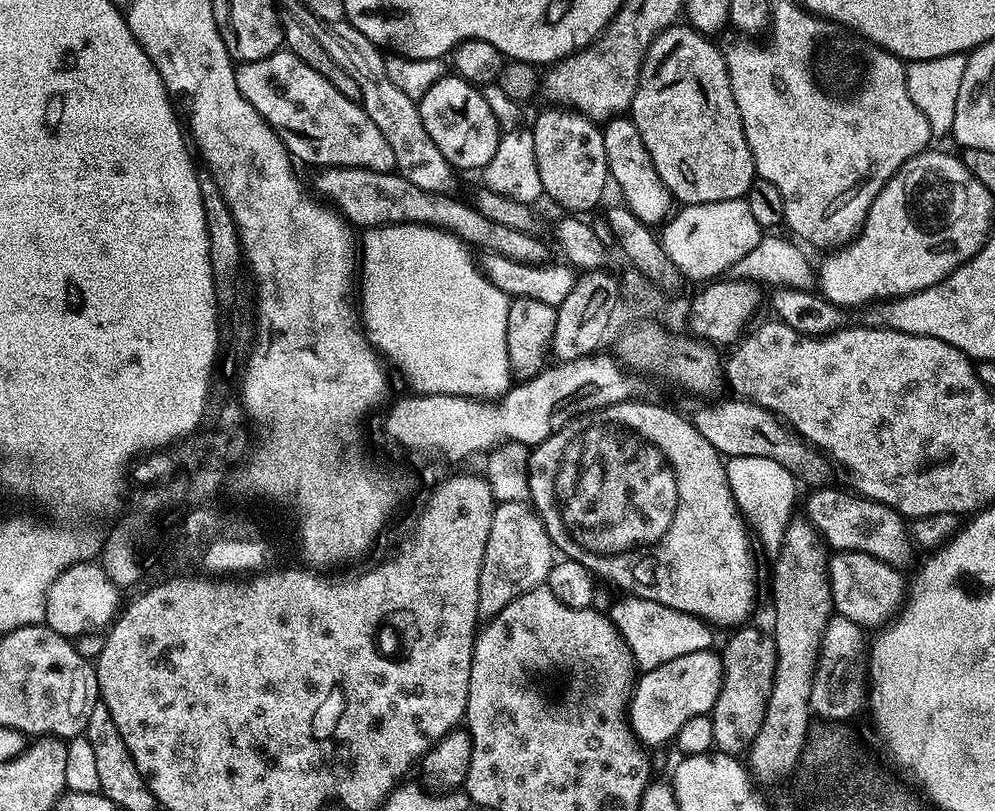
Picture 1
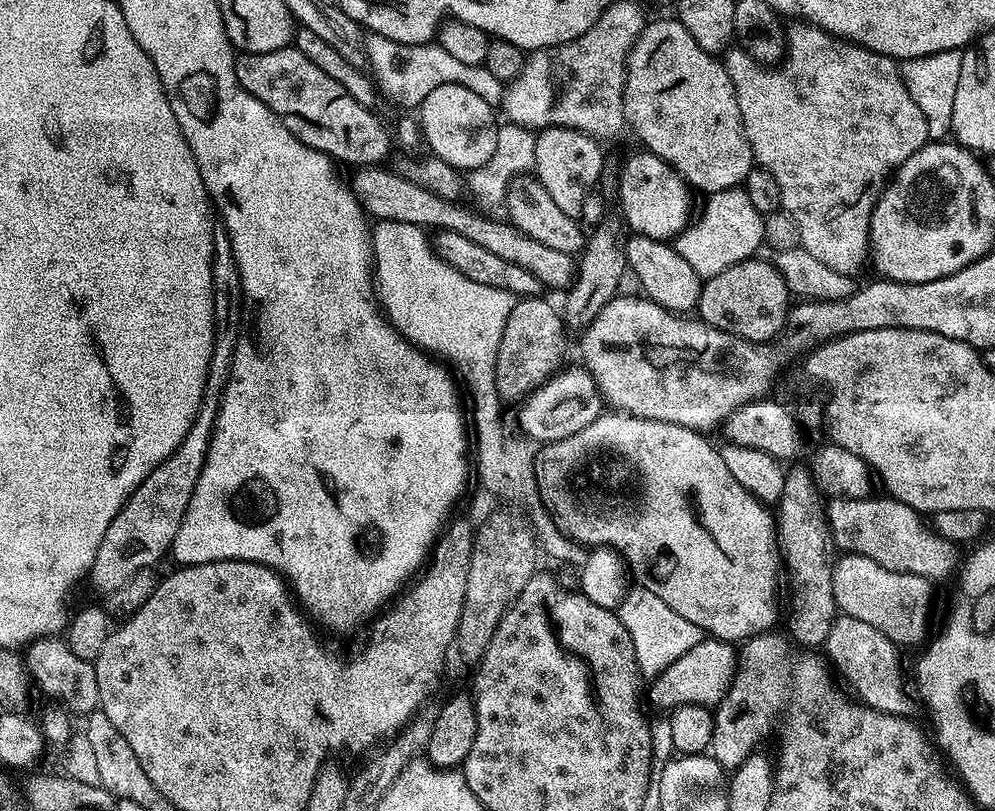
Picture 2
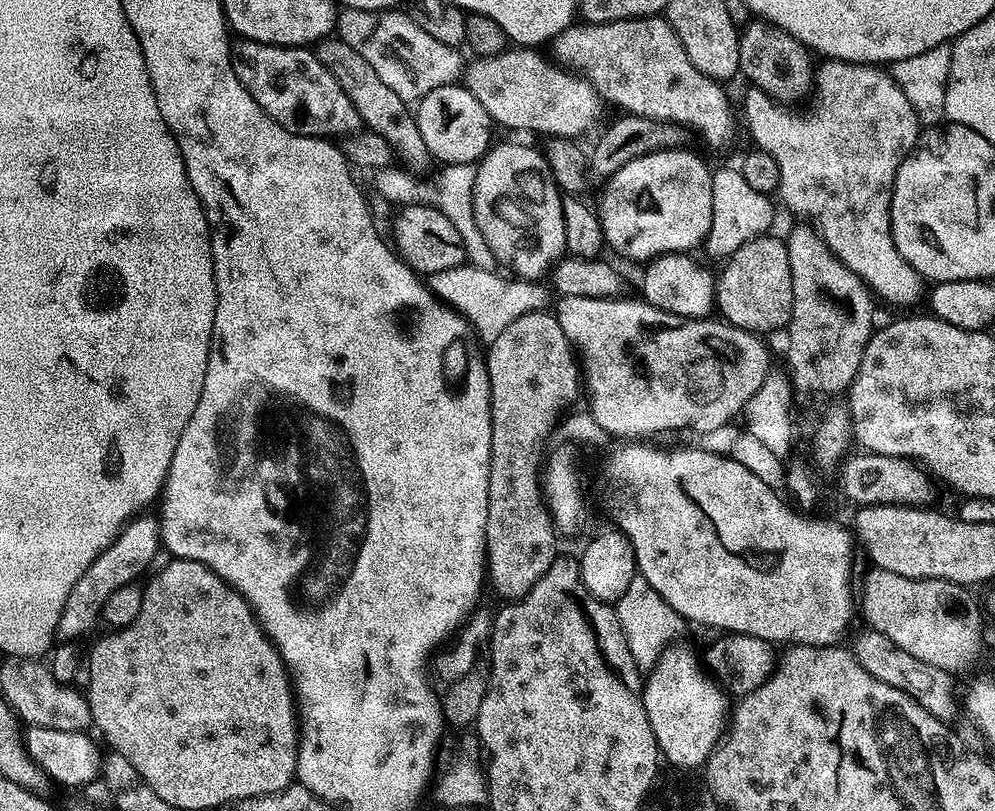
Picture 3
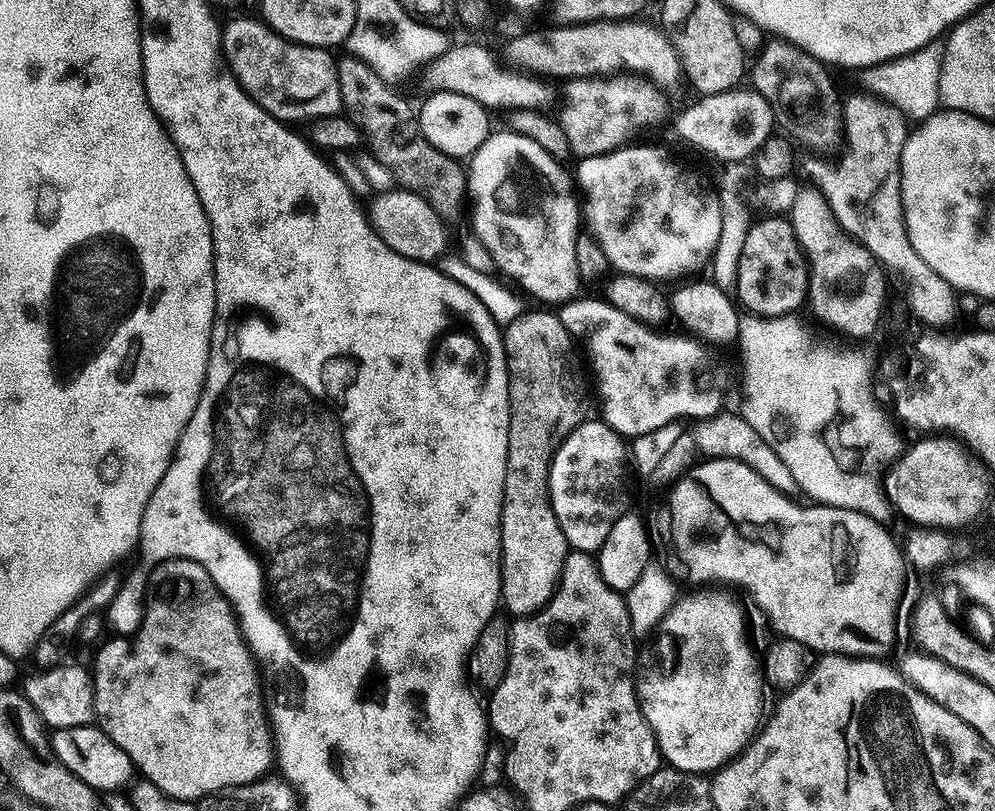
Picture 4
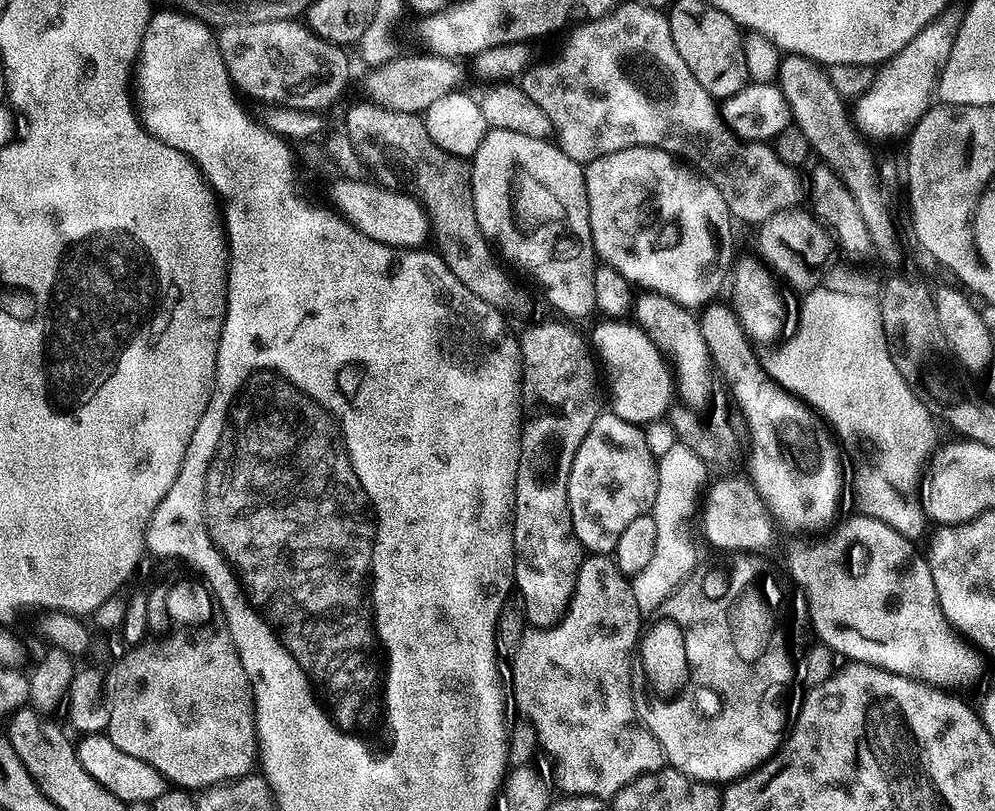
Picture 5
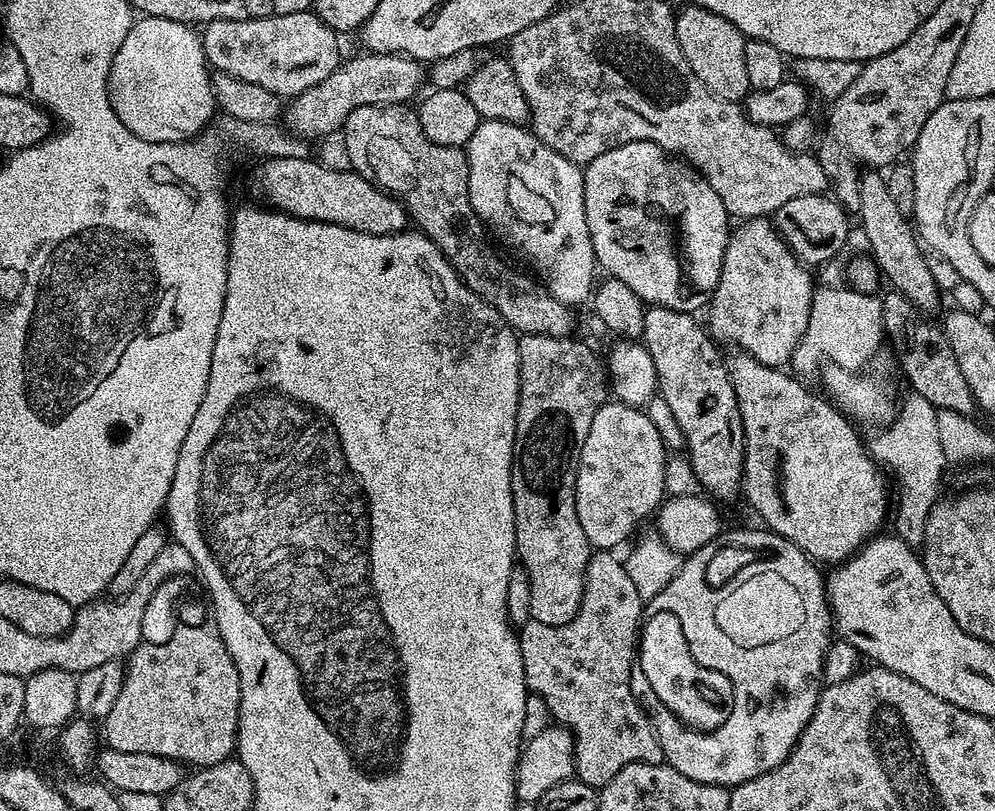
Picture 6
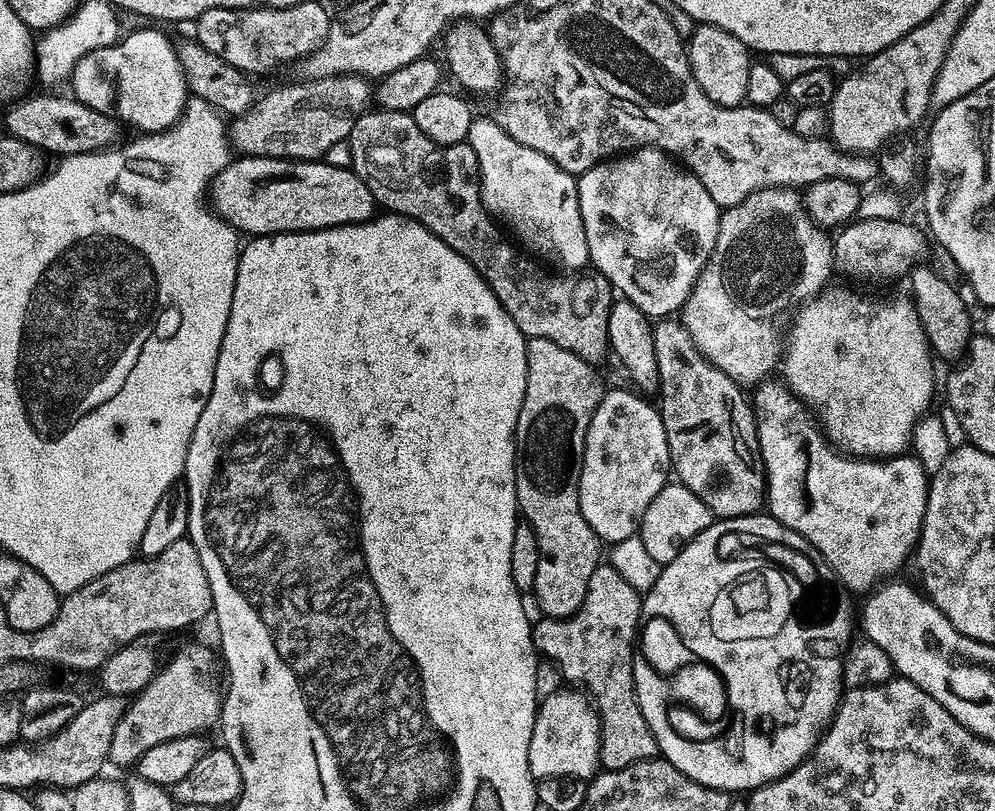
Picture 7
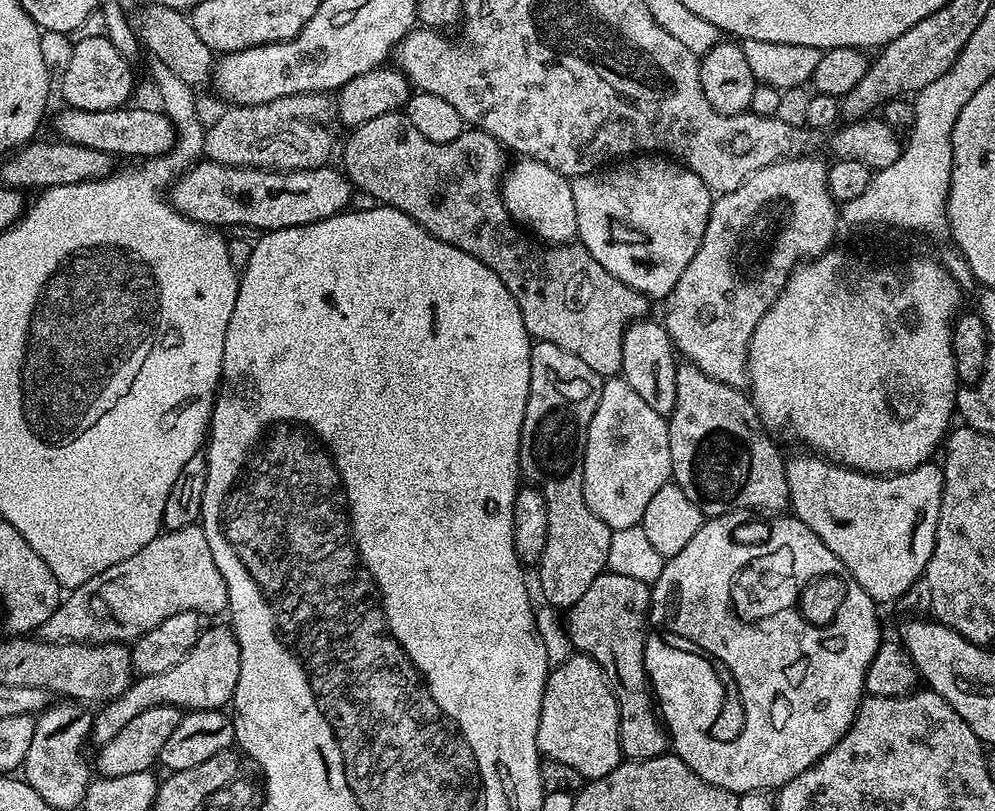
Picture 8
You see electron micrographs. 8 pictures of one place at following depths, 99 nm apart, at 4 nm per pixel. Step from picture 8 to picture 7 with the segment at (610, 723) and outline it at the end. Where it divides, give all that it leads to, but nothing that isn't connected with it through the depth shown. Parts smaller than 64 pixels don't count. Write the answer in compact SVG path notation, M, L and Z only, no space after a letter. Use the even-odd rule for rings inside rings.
M568 691L572 692L556 692L545 700L543 697L536 713L536 725L530 738L528 761L533 777L540 782L550 779L551 776L553 778L561 776L592 778L602 768L599 711L583 691Z

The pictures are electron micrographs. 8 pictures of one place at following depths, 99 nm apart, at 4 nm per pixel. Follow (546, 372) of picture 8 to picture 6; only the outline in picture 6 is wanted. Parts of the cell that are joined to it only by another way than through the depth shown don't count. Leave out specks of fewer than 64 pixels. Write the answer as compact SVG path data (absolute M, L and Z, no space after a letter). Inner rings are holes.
M524 334L520 341L520 405L516 415L516 441L514 442L514 454L512 455L512 501L514 502L514 518L516 519L516 555L530 582L530 614L532 620L546 626L562 626L570 622L578 614L582 594L584 593L584 575L588 559L593 554L593 547L589 544L586 534L582 530L582 522L578 522L576 513L576 463L580 461L582 442L586 442L586 434L590 434L590 422L594 422L594 414L609 399L610 380L606 375L605 365L583 344L572 336L533 336Z

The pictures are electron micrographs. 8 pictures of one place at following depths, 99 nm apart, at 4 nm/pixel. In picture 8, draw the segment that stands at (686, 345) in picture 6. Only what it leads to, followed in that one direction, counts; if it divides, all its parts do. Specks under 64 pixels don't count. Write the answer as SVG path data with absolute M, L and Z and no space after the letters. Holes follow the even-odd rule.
M687 362L677 363L676 385L678 398L674 402L674 410L667 417L674 483L708 518L726 516L729 512L753 510L752 508L765 508L772 512L768 514L783 513L790 504L784 473L786 460L785 457L780 457L780 452L772 441L775 439L761 424L760 415L751 399L741 389L725 387L714 378L702 374L698 366Z

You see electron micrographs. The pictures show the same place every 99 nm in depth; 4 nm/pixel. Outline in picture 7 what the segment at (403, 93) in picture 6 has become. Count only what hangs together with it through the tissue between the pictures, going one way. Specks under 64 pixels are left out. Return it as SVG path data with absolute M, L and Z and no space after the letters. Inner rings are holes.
M363 76L301 79L299 83L263 93L249 112L231 121L230 143L237 153L283 160L324 158L330 146L347 140L354 122L369 107L370 86L368 90L369 81Z

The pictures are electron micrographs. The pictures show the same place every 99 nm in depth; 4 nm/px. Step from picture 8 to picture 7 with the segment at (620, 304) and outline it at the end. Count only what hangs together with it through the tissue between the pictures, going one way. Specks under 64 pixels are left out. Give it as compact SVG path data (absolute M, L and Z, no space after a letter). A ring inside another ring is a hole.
M365 111L354 122L347 140L350 146L351 169L357 172L374 194L377 205L392 214L409 216L426 226L438 238L442 238L455 252L467 256L473 266L484 276L484 281L494 290L502 306L524 331L525 337L550 338L566 350L581 356L589 364L599 365L599 360L609 355L608 319L614 299L612 283L604 276L580 276L584 274L556 274L544 276L531 255L520 256L521 249L507 235L503 236L501 225L490 215L480 201L480 171L478 158L466 142L462 144L435 144L414 122L411 111L387 112Z

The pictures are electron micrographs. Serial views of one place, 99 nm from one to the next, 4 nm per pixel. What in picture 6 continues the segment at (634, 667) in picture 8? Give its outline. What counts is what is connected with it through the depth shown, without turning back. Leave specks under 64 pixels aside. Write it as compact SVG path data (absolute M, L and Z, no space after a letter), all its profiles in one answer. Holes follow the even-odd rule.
M596 550L593 551L592 556L588 559L588 565L586 566L586 574L584 575L584 593L582 594L582 602L580 603L580 609L578 610L578 614L575 616L573 620L570 622L566 622L562 626L546 626L545 624L538 624L535 622L529 622L523 624L521 628L518 629L518 639L520 641L520 653L522 654L522 670L524 671L524 683L528 685L528 691L531 693L533 697L540 696L540 700L542 703L548 707L548 712L553 716L555 723L557 725L563 726L571 733L571 736L574 741L574 772L575 775L583 782L584 784L589 784L592 788L597 790L604 787L606 782L610 782L610 778L614 778L614 774L618 774L618 770L622 770L626 766L630 766L631 764L663 764L665 763L664 759L664 747L660 745L659 739L654 731L653 721L650 719L649 713L648 716L646 713L640 709L640 704L636 701L636 696L632 693L632 668L634 672L634 665L638 660L638 637L642 631L642 617L645 615L646 608L642 603L640 595L638 594L638 590L634 590L634 582L630 582L630 574L626 574L626 570L624 569L624 560L621 557L616 557L616 554L613 554L608 550Z

